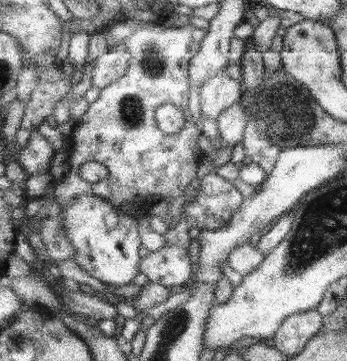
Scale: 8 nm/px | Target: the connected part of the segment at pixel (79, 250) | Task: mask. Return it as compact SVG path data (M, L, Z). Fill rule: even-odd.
M94 194L76 196L67 206L62 207L61 215L67 238L75 249L72 259L89 275L115 289L124 287L136 279L136 275L141 272L140 247L142 248L142 241L140 241L139 235L140 224L135 215L124 214L108 200Z

